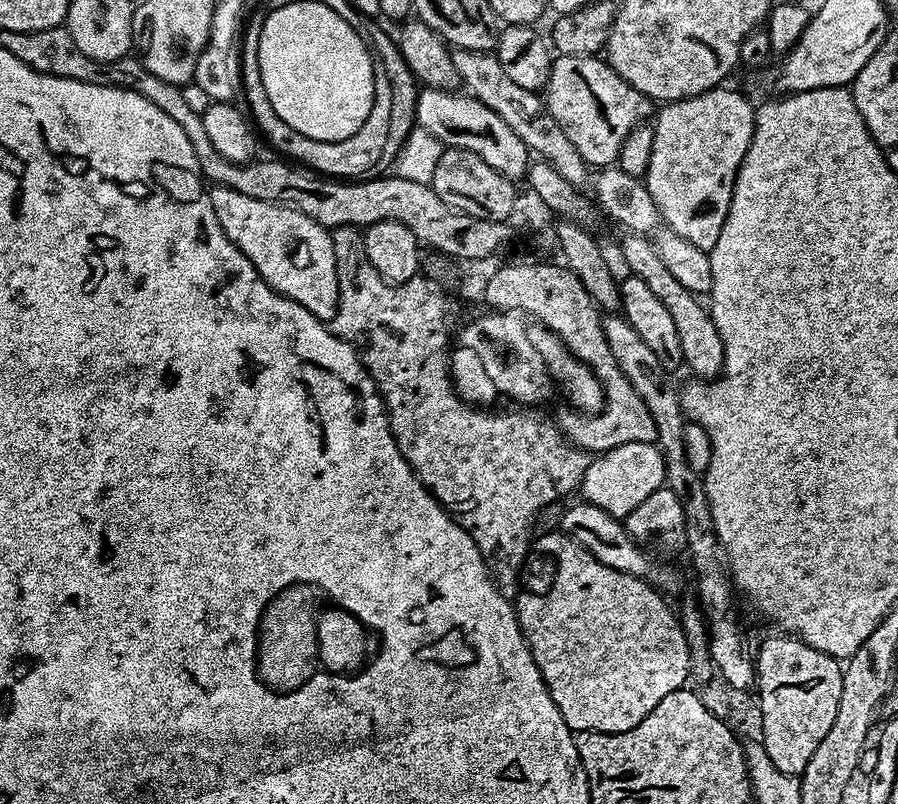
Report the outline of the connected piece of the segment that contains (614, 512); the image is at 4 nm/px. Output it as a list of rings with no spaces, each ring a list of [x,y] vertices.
[[[626,442],[626,446],[618,446],[609,452],[593,455],[589,459],[586,474],[578,492],[579,495],[584,495],[581,497],[587,503],[606,510],[606,514],[610,514],[615,520],[623,521],[624,517],[630,514],[630,510],[635,510],[642,502],[646,502],[646,498],[650,498],[650,494],[654,494],[654,490],[663,487],[665,487],[664,458],[657,445],[646,442]]]

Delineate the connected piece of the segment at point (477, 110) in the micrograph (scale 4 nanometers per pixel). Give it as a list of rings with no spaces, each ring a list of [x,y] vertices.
[[[425,87],[417,98],[416,124],[430,130],[434,138],[438,138],[441,144],[449,148],[465,148],[478,154],[478,158],[482,158],[486,166],[494,166],[494,170],[498,170],[510,181],[520,182],[527,177],[530,149],[522,142],[522,138],[518,138],[518,134],[514,134],[514,130],[510,130],[510,126],[506,126],[506,122],[502,122],[502,118],[498,118],[498,114],[494,114],[494,110],[490,110],[490,106],[482,106],[482,102],[478,102],[471,94],[460,90],[444,91]]]

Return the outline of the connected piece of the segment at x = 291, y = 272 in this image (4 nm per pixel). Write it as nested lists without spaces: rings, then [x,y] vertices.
[[[216,186],[208,192],[208,197],[210,206],[214,206],[214,218],[218,218],[226,238],[250,258],[264,281],[279,296],[306,306],[314,318],[331,322],[340,297],[331,231],[285,204],[246,198],[246,194],[238,194],[238,190]]]

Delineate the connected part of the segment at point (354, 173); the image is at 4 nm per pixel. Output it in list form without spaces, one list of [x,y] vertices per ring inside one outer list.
[[[260,14],[254,16],[253,20],[251,17],[247,21],[242,32],[240,75],[242,77],[242,96],[243,99],[248,99],[248,104],[252,107],[250,116],[259,135],[263,139],[265,136],[281,152],[277,152],[281,157],[303,166],[309,173],[319,174],[324,178],[360,178],[371,173],[368,171],[383,157],[386,133],[390,130],[390,82],[386,82],[386,74],[377,71],[376,100],[372,103],[372,109],[366,122],[362,122],[362,126],[358,126],[354,135],[342,142],[318,142],[314,138],[306,138],[306,134],[298,134],[298,130],[286,126],[286,122],[282,122],[282,118],[278,118],[278,114],[274,114],[274,106],[270,106],[266,86],[262,86],[260,67],[258,66],[258,48],[256,46],[256,32],[262,32],[264,19]]]

